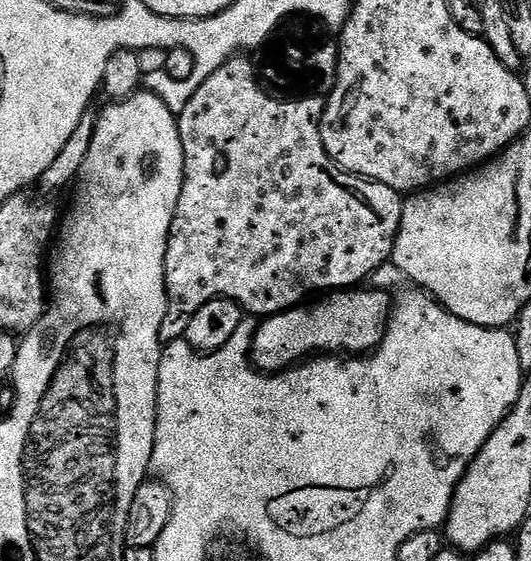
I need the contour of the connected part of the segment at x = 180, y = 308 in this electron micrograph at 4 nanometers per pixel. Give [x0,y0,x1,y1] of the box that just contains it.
[159,56,404,343]

